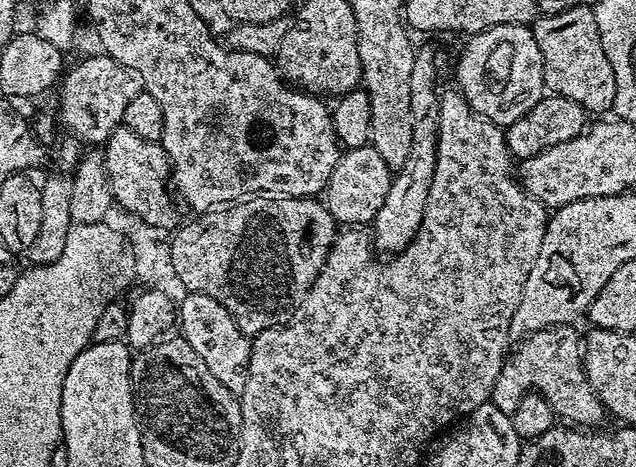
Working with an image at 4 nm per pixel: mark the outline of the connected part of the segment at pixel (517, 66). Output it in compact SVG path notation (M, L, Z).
M499 25L483 29L478 35L467 38L464 50L456 61L455 88L466 99L466 103L476 112L476 116L485 117L495 125L507 127L513 125L526 111L530 111L546 96L544 84L544 64L542 51L538 51L538 39L534 39L531 28L526 25Z

